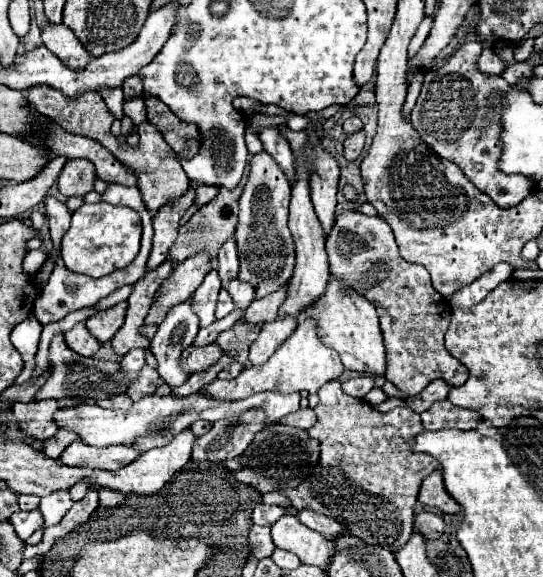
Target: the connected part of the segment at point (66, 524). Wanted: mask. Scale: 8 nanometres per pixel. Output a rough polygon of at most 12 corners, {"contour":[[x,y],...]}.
{"contour":[[89,489],[67,511],[59,525],[45,529],[39,545],[25,544],[23,560],[45,555],[57,539],[85,523],[99,505],[97,489]]}

